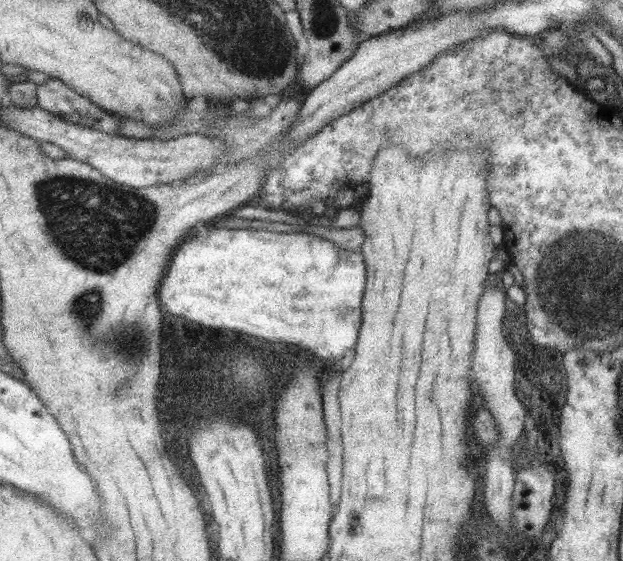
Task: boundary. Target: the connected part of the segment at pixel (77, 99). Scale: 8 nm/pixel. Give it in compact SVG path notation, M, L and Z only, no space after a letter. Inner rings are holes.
M58 79L48 80L36 87L36 105L65 122L89 126L109 136L117 136L118 119L103 108L95 106L89 99L77 94Z

